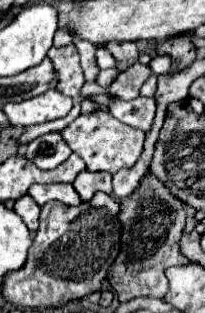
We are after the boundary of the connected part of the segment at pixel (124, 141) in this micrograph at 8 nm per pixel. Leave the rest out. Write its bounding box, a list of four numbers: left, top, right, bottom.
[60,110,144,174]

